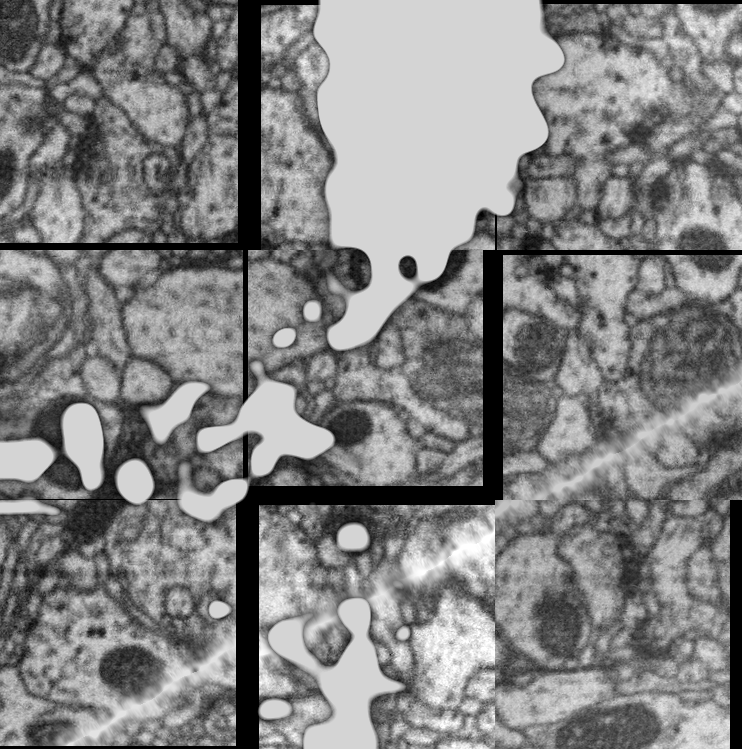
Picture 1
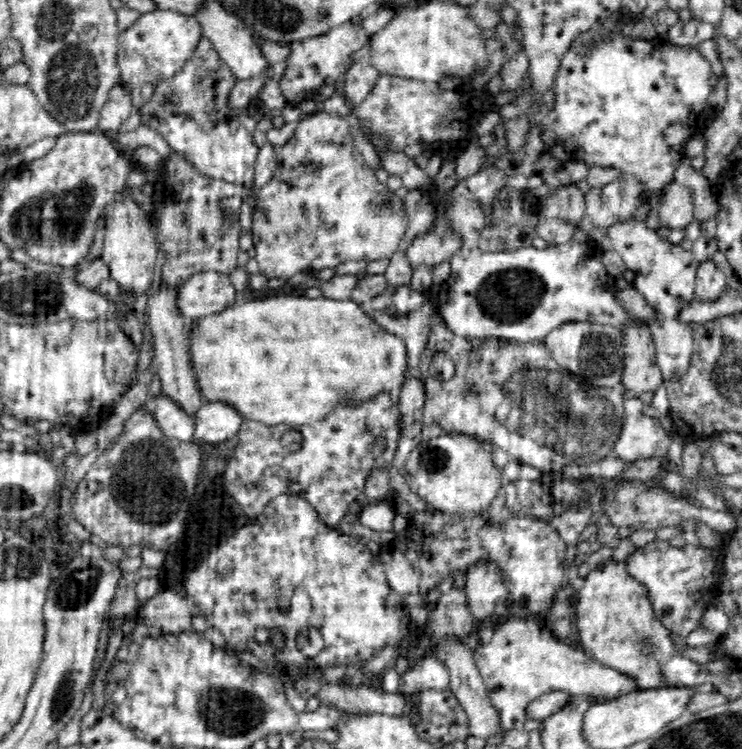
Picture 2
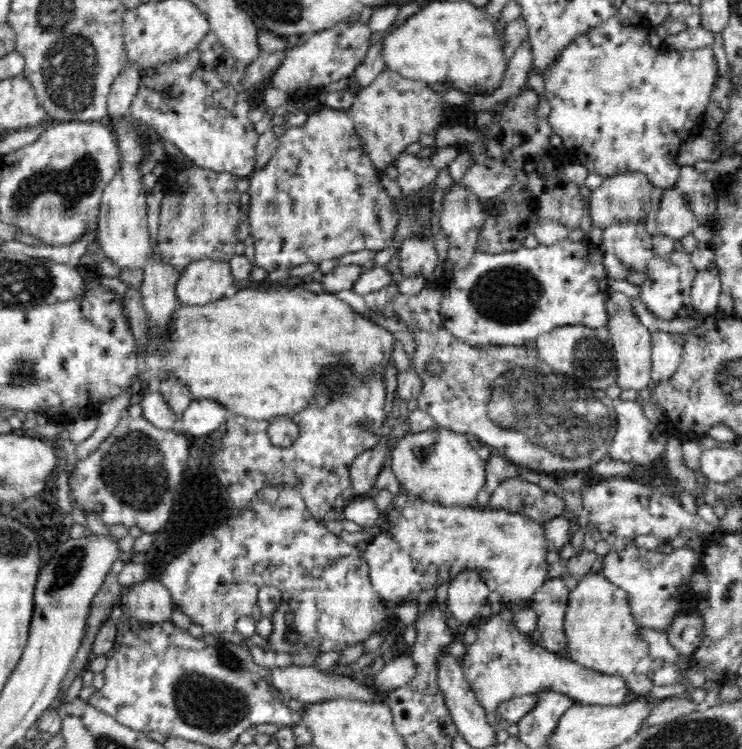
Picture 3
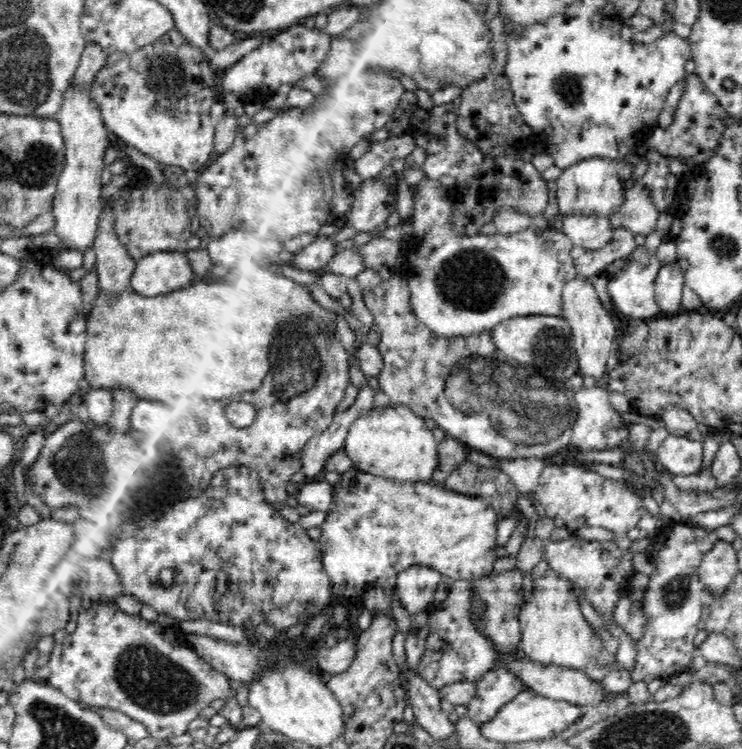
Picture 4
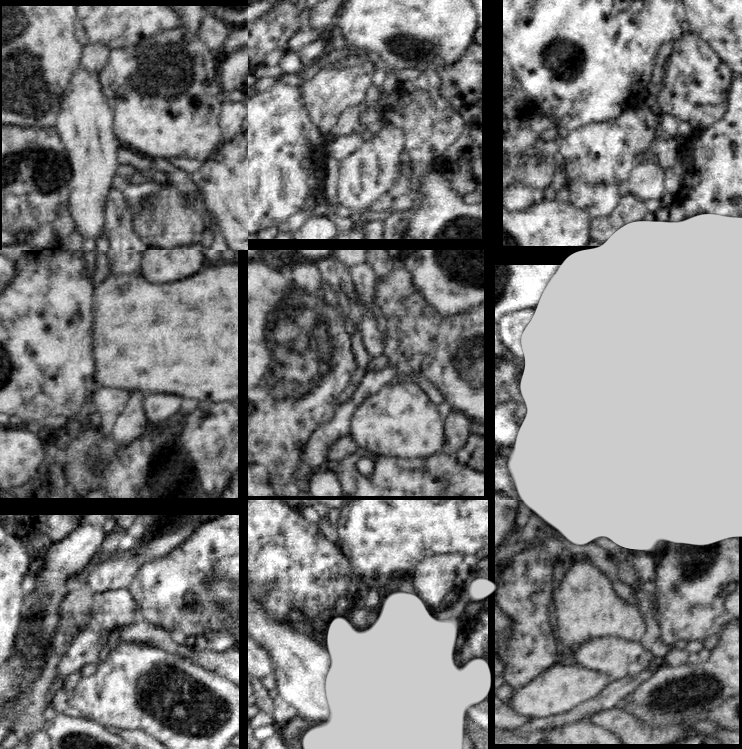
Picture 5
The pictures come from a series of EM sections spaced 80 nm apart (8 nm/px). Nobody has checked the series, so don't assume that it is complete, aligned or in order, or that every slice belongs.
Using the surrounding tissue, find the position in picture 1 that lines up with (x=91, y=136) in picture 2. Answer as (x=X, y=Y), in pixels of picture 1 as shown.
(x=27, y=86)

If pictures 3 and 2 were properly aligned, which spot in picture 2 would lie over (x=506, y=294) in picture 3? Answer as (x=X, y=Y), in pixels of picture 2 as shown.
(x=512, y=294)

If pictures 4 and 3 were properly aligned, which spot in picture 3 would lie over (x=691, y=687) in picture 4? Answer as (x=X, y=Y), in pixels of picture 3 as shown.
(x=740, y=694)

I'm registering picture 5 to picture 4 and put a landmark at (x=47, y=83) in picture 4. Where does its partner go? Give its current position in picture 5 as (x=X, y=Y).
(x=49, y=89)

